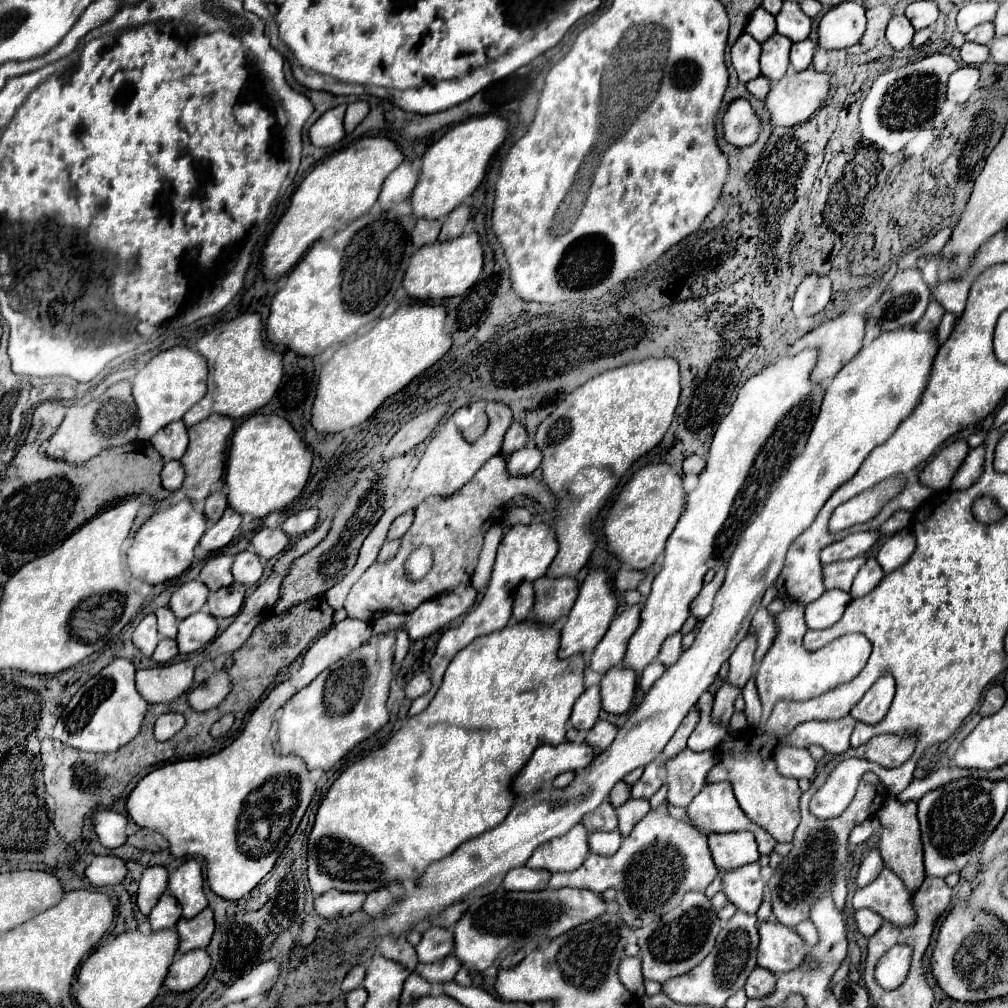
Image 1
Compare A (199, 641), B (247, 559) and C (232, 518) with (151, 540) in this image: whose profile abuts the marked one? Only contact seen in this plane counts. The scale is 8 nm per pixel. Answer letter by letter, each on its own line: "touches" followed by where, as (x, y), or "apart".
A: apart
B: apart
C: touches (201, 537)

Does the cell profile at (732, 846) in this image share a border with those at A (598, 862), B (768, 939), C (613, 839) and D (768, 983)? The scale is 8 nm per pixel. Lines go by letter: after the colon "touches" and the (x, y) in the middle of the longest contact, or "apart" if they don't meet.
A: touches (711, 855)
B: apart
C: apart
D: apart

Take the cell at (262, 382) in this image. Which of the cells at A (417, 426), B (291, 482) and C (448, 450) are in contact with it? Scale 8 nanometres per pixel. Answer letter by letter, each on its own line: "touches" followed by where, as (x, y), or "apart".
A: apart
B: touches (249, 416)
C: apart

